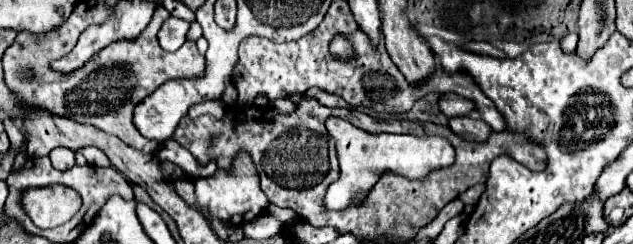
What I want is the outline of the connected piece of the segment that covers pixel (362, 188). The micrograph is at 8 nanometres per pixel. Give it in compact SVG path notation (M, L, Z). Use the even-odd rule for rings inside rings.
M328 118L326 128L336 140L340 160L340 178L328 188L326 208L344 210L354 202L360 202L382 172L392 170L394 174L406 178L424 178L430 174L430 170L446 168L454 162L454 148L444 138L420 138L410 134L366 134L342 118Z

